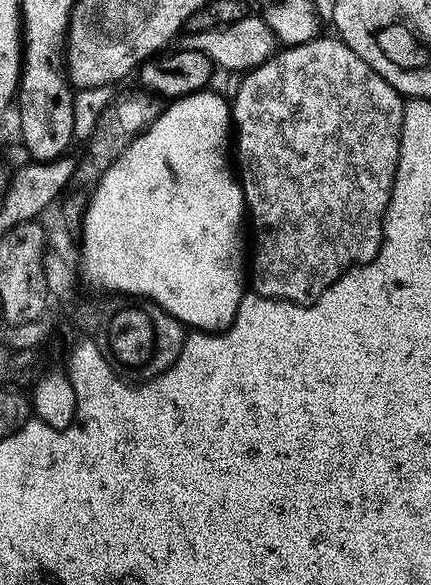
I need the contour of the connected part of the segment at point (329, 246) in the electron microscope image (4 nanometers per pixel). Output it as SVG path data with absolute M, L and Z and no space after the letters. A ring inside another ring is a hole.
M319 36L310 42L305 42L300 46L287 46L279 49L277 54L265 62L263 66L258 66L254 70L249 71L245 75L246 78L238 86L238 95L232 98L232 130L236 135L236 170L239 175L246 174L242 182L242 190L246 194L246 204L248 207L248 218L258 231L254 234L254 254L252 250L252 282L254 278L253 293L258 294L261 298L279 298L282 302L295 302L297 306L308 306L311 302L317 302L323 292L329 288L336 280L340 280L343 274L347 274L349 270L353 270L356 266L367 266L374 257L377 256L379 248L382 246L382 225L386 219L386 209L390 203L390 197L394 191L394 177L398 174L398 153L402 144L402 112L404 109L403 95L392 88L392 84L384 81L375 70L368 68L368 64L364 64L364 60L360 60L360 56L356 56L356 52L352 52L352 48L348 48L348 44L344 44L342 39L337 36Z

